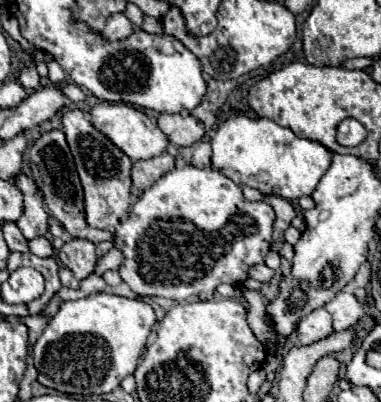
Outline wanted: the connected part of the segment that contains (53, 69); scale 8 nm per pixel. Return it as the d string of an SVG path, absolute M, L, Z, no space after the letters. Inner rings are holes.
M51 60L48 62L48 78L53 84L58 85L59 82L62 82L65 79L65 72L60 67L59 64L56 64L55 60Z

